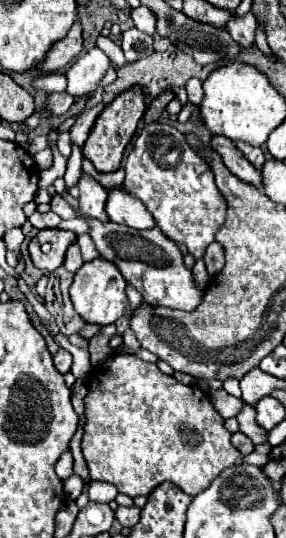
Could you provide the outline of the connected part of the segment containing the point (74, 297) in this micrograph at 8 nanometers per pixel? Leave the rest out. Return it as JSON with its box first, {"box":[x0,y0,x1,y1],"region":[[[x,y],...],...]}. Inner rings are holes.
{"box":[71,257,129,325],"region":[[[97,257],[89,263],[83,263],[83,267],[75,273],[75,279],[71,283],[71,301],[75,311],[87,321],[87,323],[95,323],[95,325],[109,325],[115,323],[125,309],[129,307],[127,295],[125,295],[125,285],[127,281],[123,279],[121,271],[115,267],[115,263]]]}

